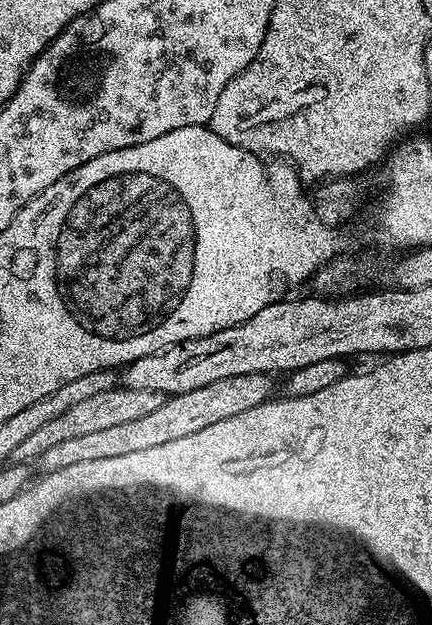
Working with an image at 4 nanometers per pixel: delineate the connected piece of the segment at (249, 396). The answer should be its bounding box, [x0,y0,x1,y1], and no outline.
[40,373,276,473]

